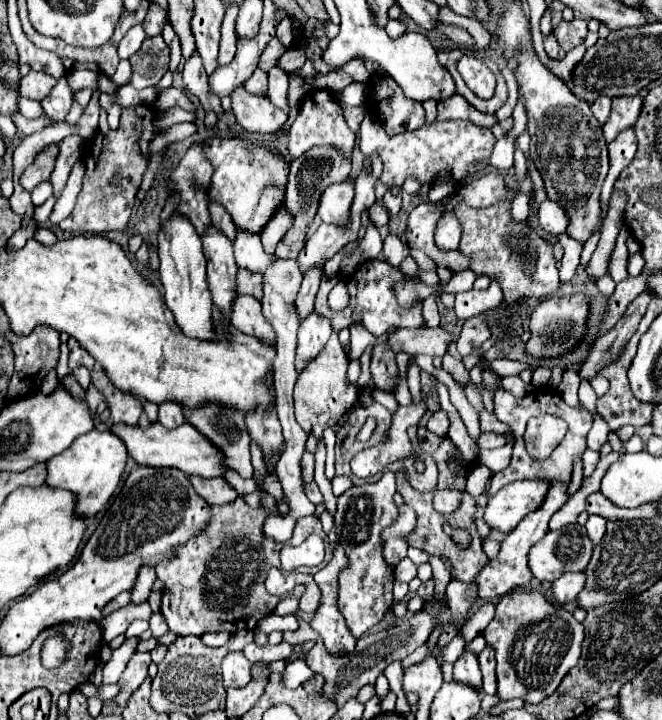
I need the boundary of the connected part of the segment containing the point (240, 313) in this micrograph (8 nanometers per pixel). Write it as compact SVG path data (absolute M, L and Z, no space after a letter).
M238 294L232 302L230 320L244 334L260 336L260 340L276 340L272 326L264 320L264 316L260 312L260 300L256 300L254 296Z

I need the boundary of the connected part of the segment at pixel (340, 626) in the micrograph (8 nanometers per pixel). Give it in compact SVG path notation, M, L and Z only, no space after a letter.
M336 542L334 558L314 576L318 588L322 590L322 598L316 614L310 618L310 626L320 634L330 654L348 654L356 646L356 638L348 630L348 624L338 608L338 574L344 568L348 568L348 556L344 554L342 544Z

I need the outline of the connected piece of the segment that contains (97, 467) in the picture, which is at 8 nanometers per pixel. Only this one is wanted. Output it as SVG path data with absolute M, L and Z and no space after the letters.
M94 428L86 434L82 434L80 438L76 438L70 444L70 448L66 448L62 454L48 460L46 484L76 492L80 516L88 518L88 516L94 516L96 512L100 512L108 504L110 496L114 494L114 490L120 484L120 478L126 468L126 460L128 460L128 450L126 450L124 442L116 434L112 434L108 428L106 430Z

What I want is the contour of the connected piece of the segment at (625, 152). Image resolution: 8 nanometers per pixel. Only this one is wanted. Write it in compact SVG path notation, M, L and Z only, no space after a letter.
M628 128L628 132L620 134L612 144L608 144L608 152L610 152L610 170L608 170L608 176L606 176L604 186L602 186L602 216L606 214L606 204L610 200L618 172L634 158L634 152L636 152L634 130Z

